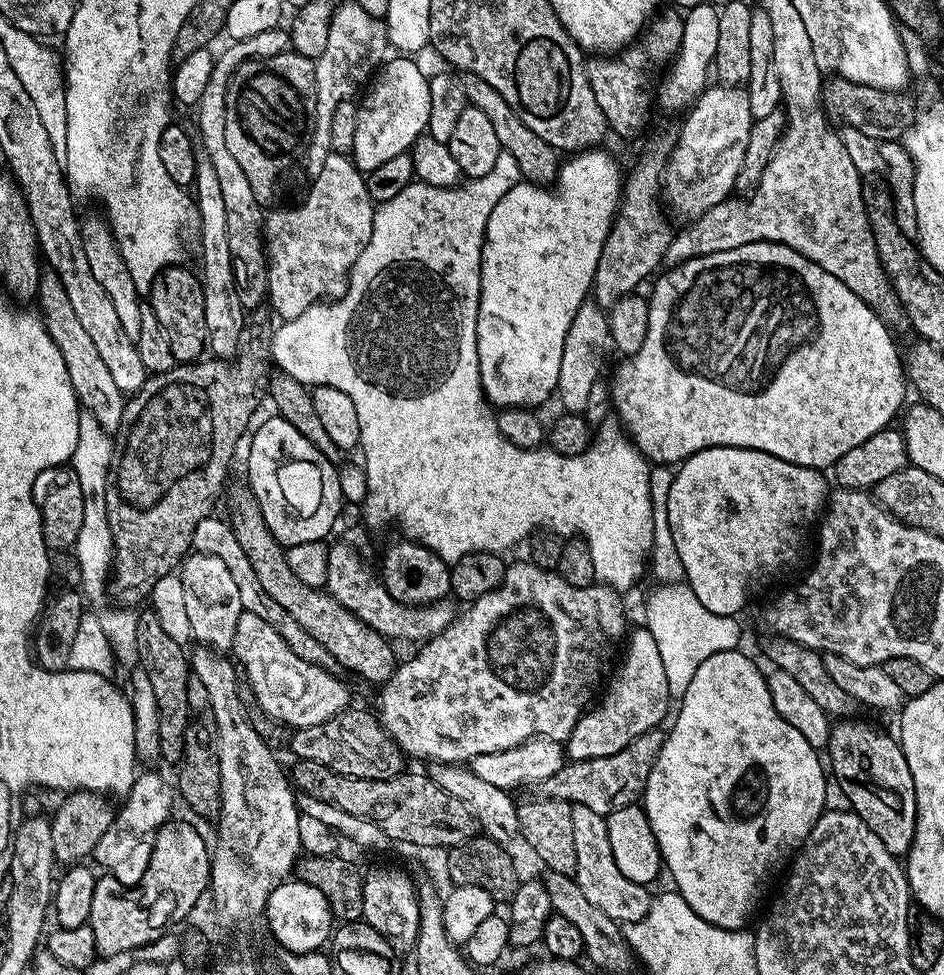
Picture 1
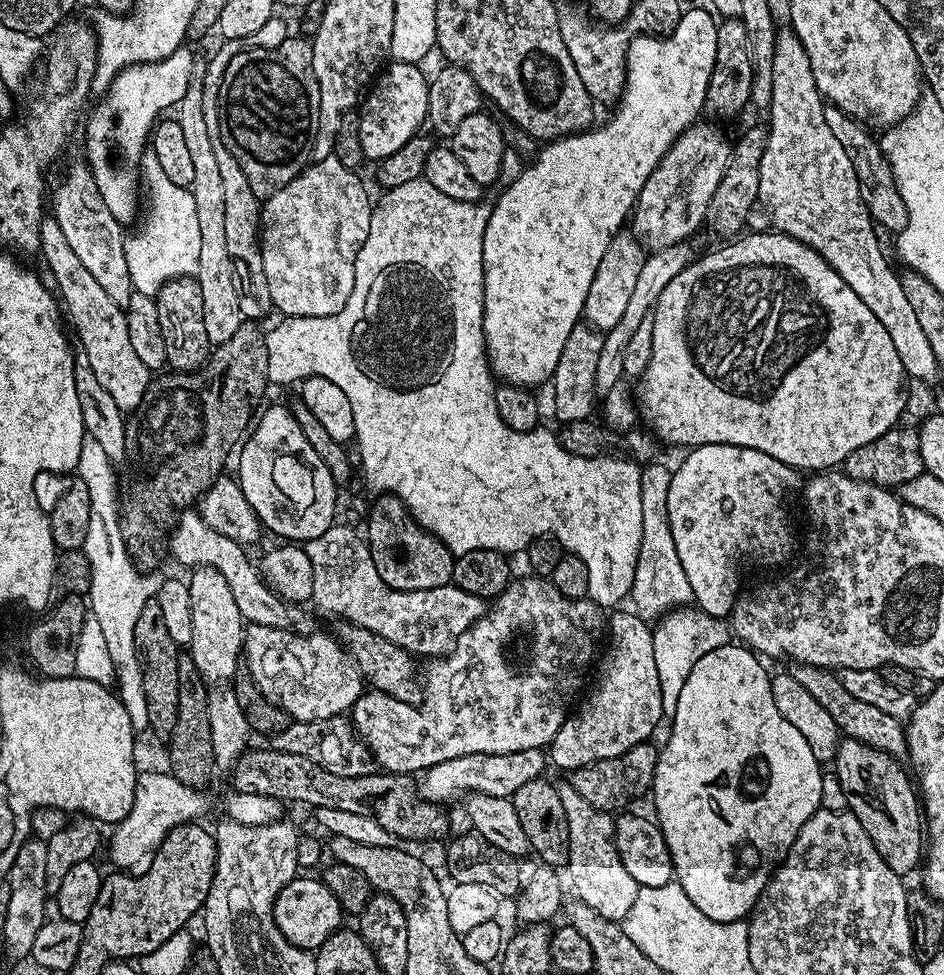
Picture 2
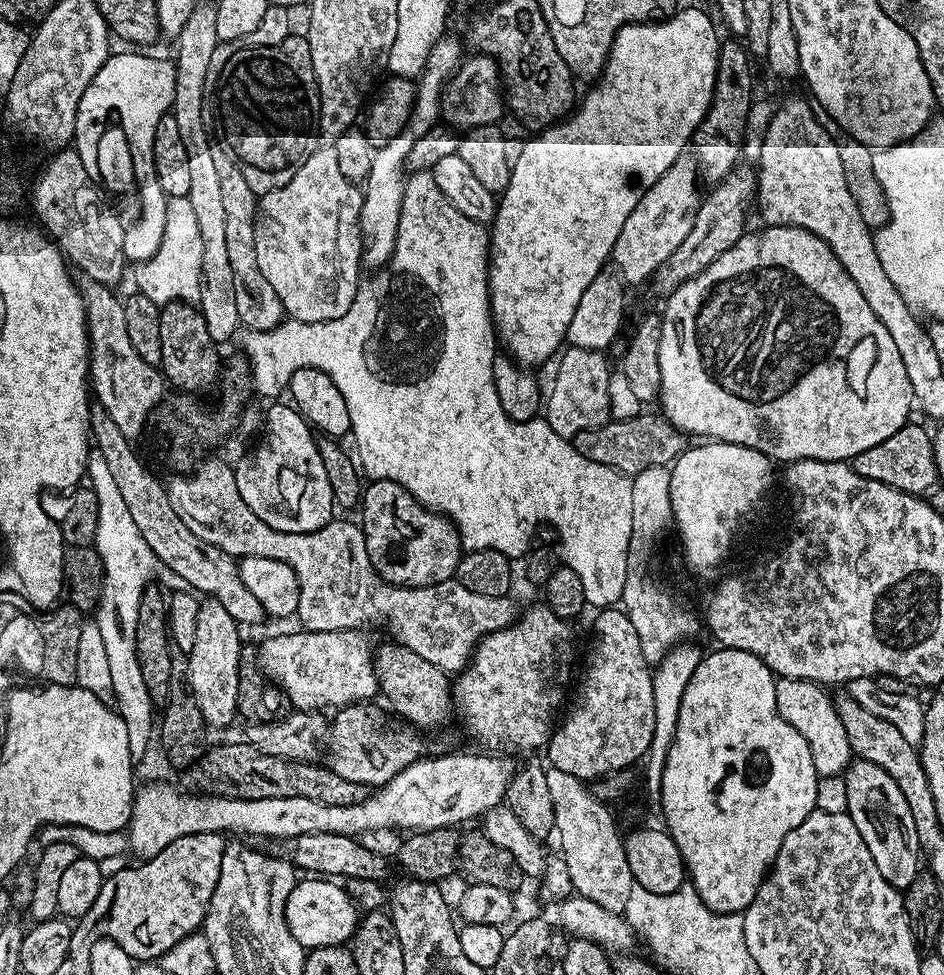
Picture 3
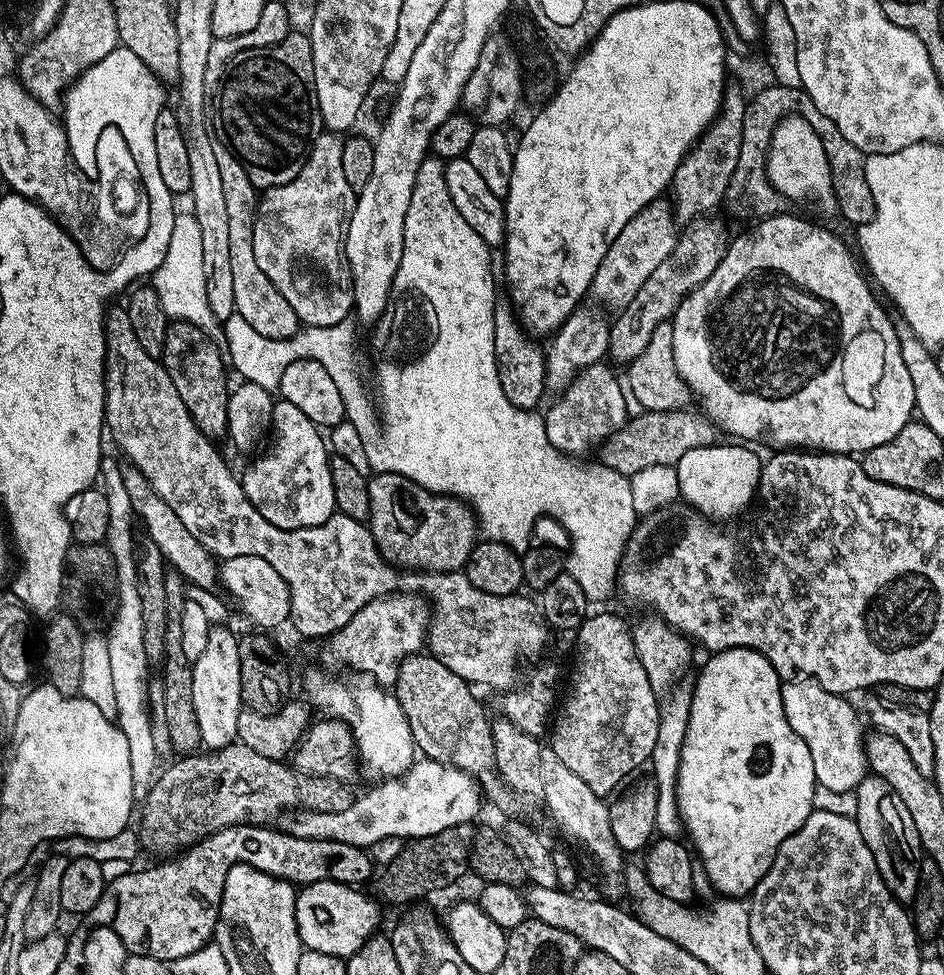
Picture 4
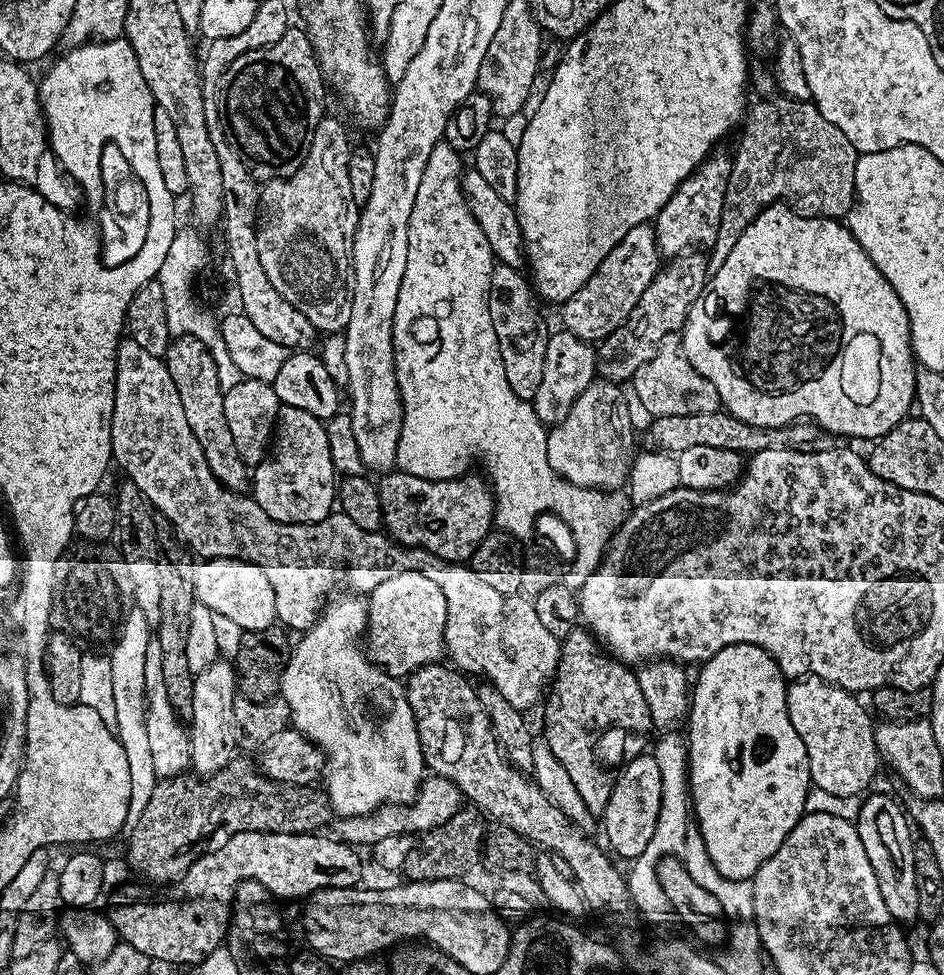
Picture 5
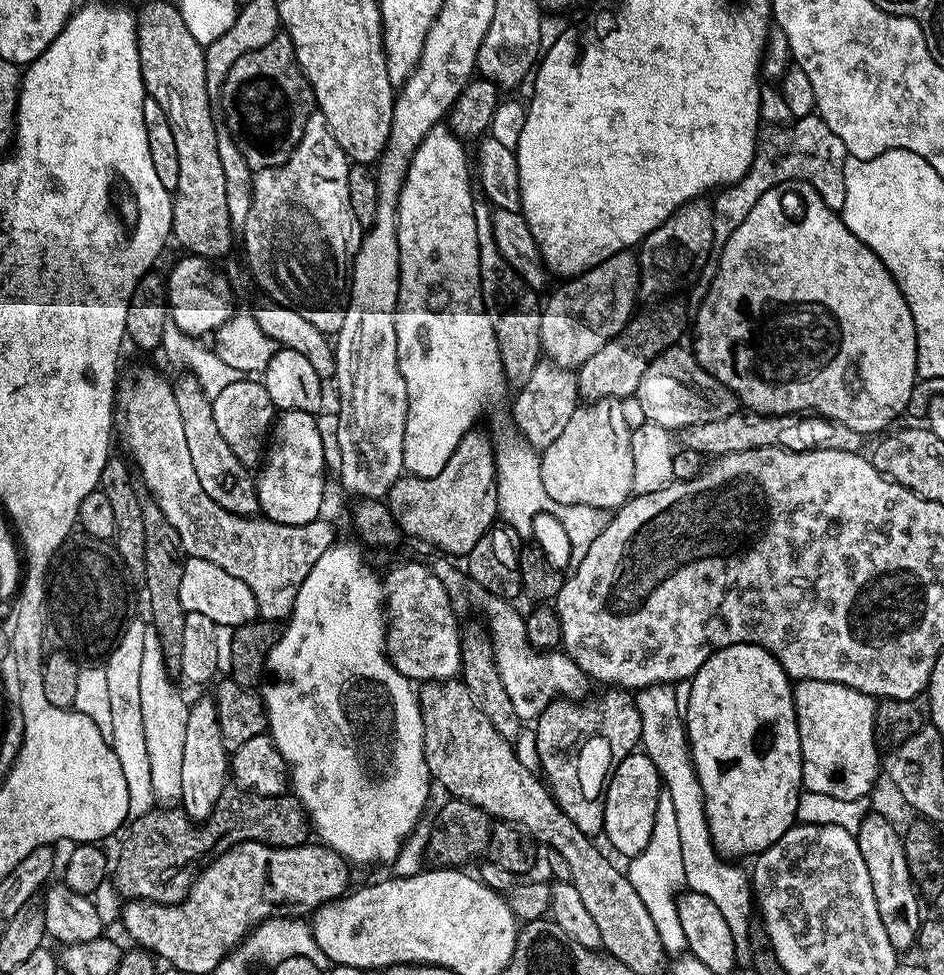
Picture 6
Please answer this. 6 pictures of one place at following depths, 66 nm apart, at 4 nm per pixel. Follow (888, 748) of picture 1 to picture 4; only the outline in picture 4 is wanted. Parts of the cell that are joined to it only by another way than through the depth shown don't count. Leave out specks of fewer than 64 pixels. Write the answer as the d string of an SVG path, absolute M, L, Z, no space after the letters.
M871 774L854 789L856 798L856 815L854 817L858 830L870 846L870 854L874 854L874 866L878 866L878 874L882 882L886 882L886 890L901 904L911 905L916 897L916 887L920 885L920 859L922 849L918 830L914 830L914 822L910 818L902 798L890 790L890 782Z

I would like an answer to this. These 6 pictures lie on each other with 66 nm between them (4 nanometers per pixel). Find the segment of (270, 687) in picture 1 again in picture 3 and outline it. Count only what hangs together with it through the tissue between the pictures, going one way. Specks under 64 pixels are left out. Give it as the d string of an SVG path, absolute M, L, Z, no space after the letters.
M346 626L342 630L329 632L299 630L300 632L284 632L281 636L272 636L258 644L260 669L277 688L284 691L289 705L296 710L339 710L346 704L371 701L371 696L378 692L374 644L352 628L355 627Z

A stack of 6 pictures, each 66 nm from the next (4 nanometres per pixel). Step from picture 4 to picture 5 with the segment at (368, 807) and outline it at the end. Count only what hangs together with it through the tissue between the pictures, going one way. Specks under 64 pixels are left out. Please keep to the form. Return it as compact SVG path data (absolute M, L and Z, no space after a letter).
M432 774L421 783L415 798L407 807L402 804L386 804L366 816L346 816L337 819L335 835L346 844L371 846L387 836L402 836L405 833L423 834L432 828L442 826L442 822L446 822L446 818L450 818L461 806L462 797L458 786L454 786L454 782L446 778Z

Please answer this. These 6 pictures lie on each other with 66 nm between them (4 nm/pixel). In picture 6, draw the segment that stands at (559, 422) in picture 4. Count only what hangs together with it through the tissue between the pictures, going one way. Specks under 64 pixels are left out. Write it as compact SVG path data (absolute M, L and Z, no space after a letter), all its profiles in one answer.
M600 398L592 404L589 408L584 406L577 407L575 414L570 418L565 430L561 436L548 448L543 449L540 458L540 469L542 470L542 484L546 486L546 494L550 494L550 498L554 498L559 504L586 504L591 508L603 508L605 510L615 510L621 504L628 503L632 499L634 493L632 487L634 486L634 454L632 453L632 433L630 431L630 423L624 417L624 408L619 399L616 398Z

